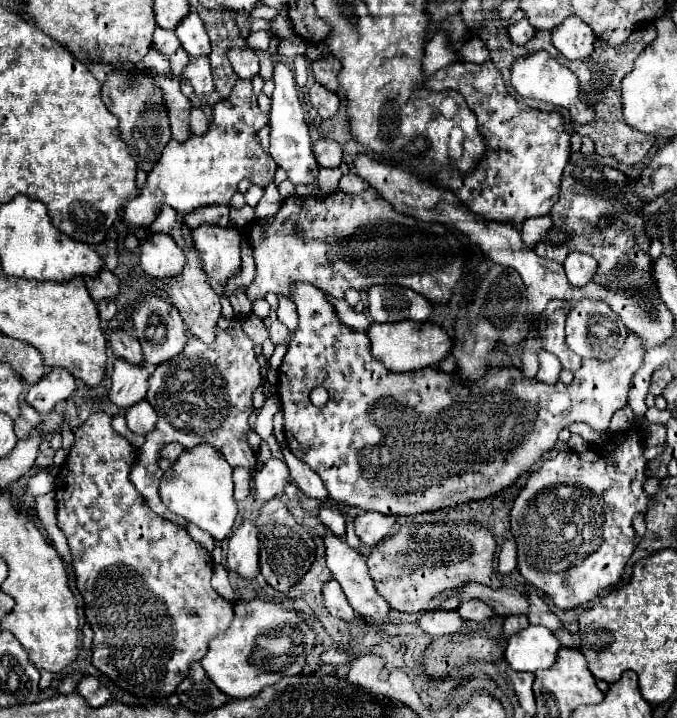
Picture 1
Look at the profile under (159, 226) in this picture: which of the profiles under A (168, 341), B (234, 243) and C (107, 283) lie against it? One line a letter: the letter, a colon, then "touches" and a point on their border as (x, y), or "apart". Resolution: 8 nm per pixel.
A: apart
B: touches (193, 238)
C: apart

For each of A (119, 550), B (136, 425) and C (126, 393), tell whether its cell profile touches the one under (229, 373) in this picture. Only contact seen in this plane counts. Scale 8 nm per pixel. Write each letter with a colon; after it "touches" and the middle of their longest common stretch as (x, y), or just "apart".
A: touches (144, 497)
B: touches (156, 414)
C: touches (148, 384)

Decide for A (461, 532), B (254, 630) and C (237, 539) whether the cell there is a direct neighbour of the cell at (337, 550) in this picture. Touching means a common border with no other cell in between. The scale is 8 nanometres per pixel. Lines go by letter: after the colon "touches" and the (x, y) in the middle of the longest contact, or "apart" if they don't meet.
A: touches (375, 586)
B: apart
C: apart

